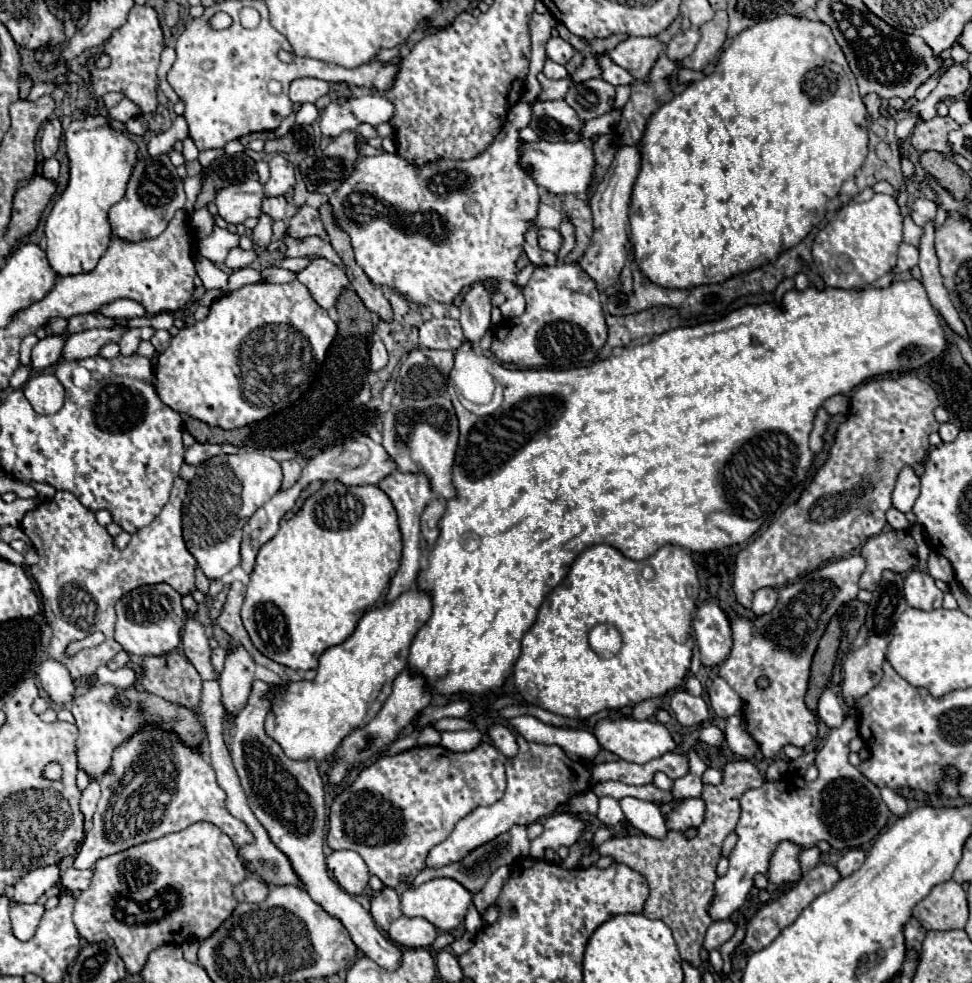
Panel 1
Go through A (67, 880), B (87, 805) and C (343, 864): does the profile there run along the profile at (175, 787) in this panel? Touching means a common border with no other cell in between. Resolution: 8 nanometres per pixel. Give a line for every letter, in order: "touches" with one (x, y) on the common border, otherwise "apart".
A: touches (81, 869)
B: touches (97, 803)
C: apart

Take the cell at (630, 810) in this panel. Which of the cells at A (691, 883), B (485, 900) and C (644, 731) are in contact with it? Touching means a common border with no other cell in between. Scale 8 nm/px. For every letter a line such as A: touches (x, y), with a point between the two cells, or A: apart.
A: touches (650, 835)
B: apart
C: apart

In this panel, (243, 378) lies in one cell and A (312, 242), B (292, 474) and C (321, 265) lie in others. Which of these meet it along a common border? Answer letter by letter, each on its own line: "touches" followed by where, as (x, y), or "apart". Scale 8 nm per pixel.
A: apart
B: apart
C: touches (310, 294)

